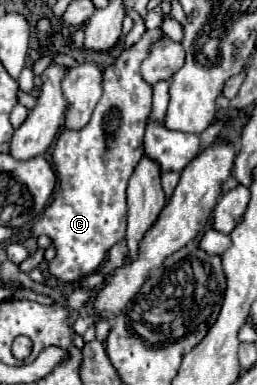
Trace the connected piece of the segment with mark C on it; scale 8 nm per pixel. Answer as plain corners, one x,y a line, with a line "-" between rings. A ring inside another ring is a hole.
153,28
137,44
123,48
119,58
101,70
103,96
89,124
79,132
63,130
57,138
53,164
61,192
33,226
33,236
47,234
57,246
57,256
49,262
49,272
63,282
79,282
93,274
103,264
109,248
125,238
125,192
135,166
143,158
143,134
153,92
141,78
139,68
159,38
163,38
163,32

